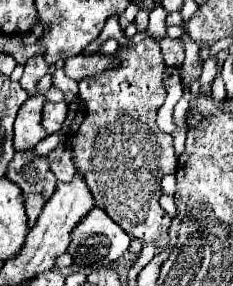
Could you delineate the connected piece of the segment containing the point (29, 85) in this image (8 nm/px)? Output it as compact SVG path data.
M41 55L31 57L31 59L25 63L25 73L23 73L21 81L19 81L21 87L23 87L25 91L29 91L29 95L37 95L35 85L37 85L37 81L39 81L47 71L49 71L49 65L45 63L45 59L43 59Z

